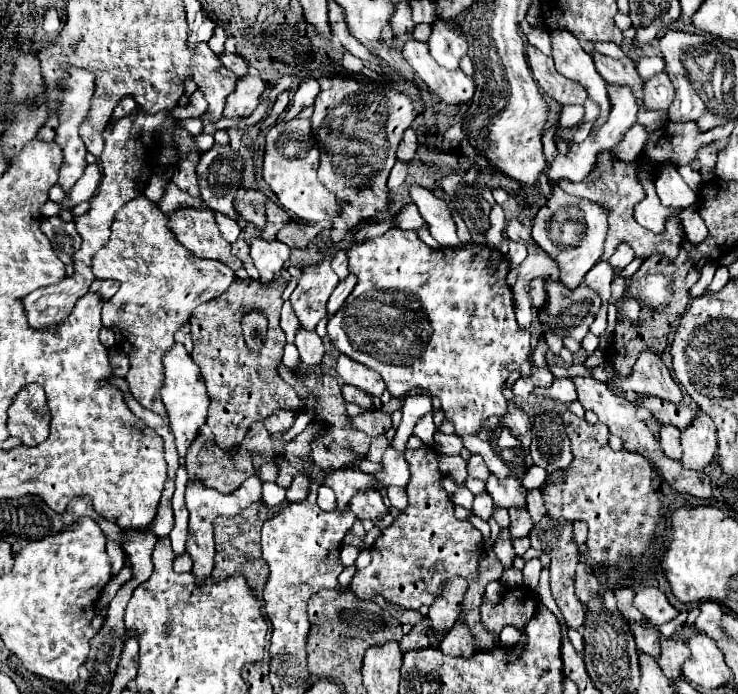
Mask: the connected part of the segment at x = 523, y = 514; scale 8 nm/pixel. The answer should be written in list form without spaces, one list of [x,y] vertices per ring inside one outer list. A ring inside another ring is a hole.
[[[508,509],[510,511],[510,537],[518,539],[518,537],[526,537],[532,529],[532,521],[526,509]]]

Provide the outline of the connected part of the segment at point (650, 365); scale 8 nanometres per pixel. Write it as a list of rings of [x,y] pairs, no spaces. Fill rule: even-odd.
[[[644,351],[638,357],[630,375],[618,377],[618,381],[610,379],[606,383],[610,391],[618,396],[625,396],[628,393],[646,393],[646,395],[654,395],[670,403],[682,401],[682,389],[672,379],[660,355],[652,351]]]

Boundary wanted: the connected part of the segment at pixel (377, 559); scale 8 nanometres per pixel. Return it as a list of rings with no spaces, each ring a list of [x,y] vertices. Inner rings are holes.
[[[432,447],[408,449],[404,457],[412,473],[406,487],[408,507],[370,547],[372,563],[356,571],[350,591],[362,599],[380,595],[404,609],[418,609],[432,605],[448,579],[464,577],[468,583],[474,581],[478,561],[484,553],[484,537],[472,523],[454,517],[454,503],[440,485],[442,473],[438,471],[436,451]]]

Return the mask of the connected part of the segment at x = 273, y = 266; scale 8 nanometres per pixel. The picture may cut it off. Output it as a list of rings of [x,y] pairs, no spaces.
[[[254,239],[250,243],[250,257],[260,271],[262,285],[272,283],[280,275],[284,263],[288,259],[288,253],[290,253],[290,249],[282,241],[268,243],[264,239]]]

